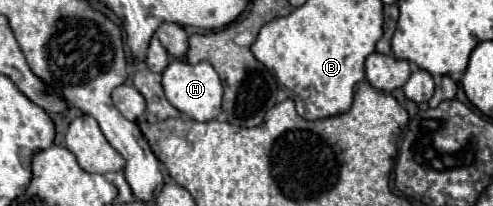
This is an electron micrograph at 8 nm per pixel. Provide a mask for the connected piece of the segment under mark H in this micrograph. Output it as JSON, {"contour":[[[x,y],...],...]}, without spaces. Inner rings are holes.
{"contour":[[[173,60],[165,72],[163,72],[163,90],[167,94],[167,100],[183,114],[187,114],[193,120],[209,122],[215,120],[221,114],[221,98],[223,98],[223,86],[209,62],[199,64],[187,64],[185,60]]]}

